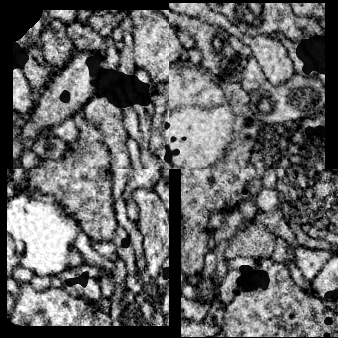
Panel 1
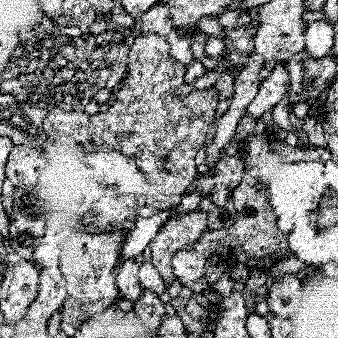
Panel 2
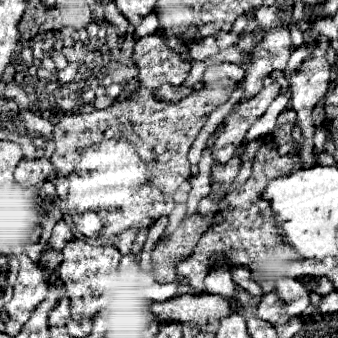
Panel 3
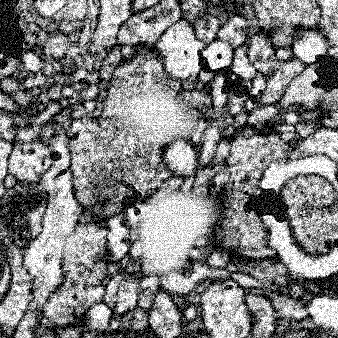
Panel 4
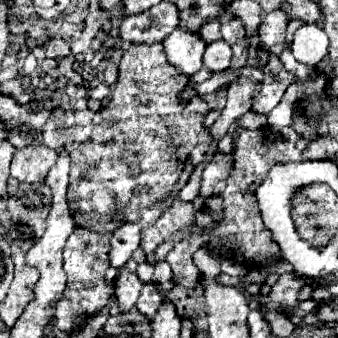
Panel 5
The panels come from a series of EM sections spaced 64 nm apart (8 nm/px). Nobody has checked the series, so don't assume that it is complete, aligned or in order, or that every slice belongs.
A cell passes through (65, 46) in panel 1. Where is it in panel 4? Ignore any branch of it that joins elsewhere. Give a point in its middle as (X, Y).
(165, 319)

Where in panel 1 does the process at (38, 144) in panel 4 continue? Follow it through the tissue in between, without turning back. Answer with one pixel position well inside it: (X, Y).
(253, 78)

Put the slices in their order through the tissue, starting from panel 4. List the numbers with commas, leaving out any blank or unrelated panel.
4, 5, 2, 3, 1

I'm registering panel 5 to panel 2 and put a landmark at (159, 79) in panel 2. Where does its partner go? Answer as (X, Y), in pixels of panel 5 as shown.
(160, 78)

